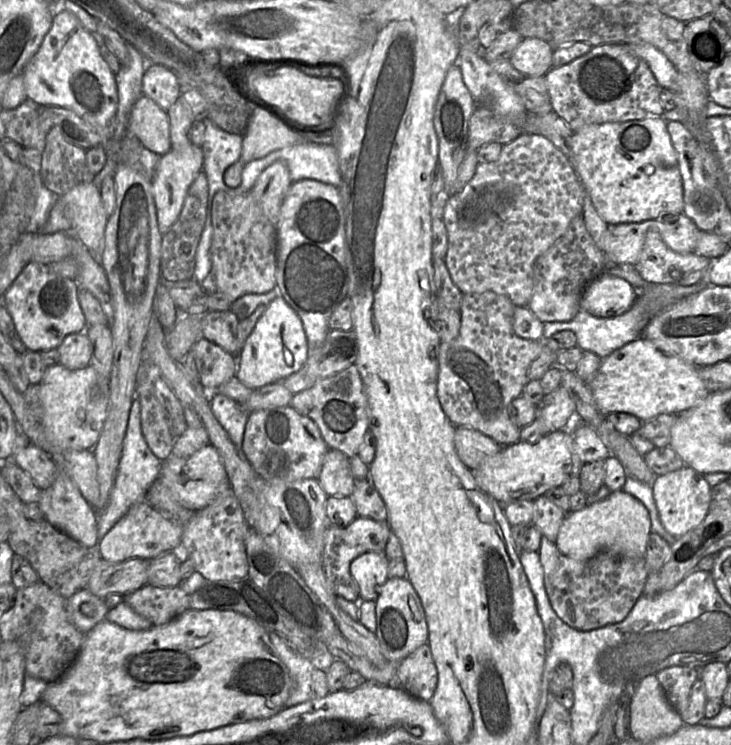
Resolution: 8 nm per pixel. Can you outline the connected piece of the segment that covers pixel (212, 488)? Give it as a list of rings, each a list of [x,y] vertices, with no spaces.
[[[207,444],[188,457],[178,457],[171,452],[161,464],[158,479],[182,506],[192,511],[198,511],[212,503],[229,483],[223,461],[212,444]]]

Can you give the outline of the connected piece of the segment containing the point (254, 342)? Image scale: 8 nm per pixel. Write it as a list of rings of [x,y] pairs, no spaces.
[[[281,295],[270,302],[246,339],[238,356],[236,377],[250,389],[281,382],[298,372],[306,363],[308,355],[308,341],[302,321]]]

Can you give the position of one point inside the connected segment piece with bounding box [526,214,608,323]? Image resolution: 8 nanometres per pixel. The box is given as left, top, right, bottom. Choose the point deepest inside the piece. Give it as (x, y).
(561, 273)

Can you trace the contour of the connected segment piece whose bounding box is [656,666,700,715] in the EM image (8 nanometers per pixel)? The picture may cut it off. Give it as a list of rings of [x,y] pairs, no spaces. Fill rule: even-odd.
[[[671,666],[660,670],[656,676],[669,703],[682,715],[688,708],[691,689],[700,671],[685,666]]]

